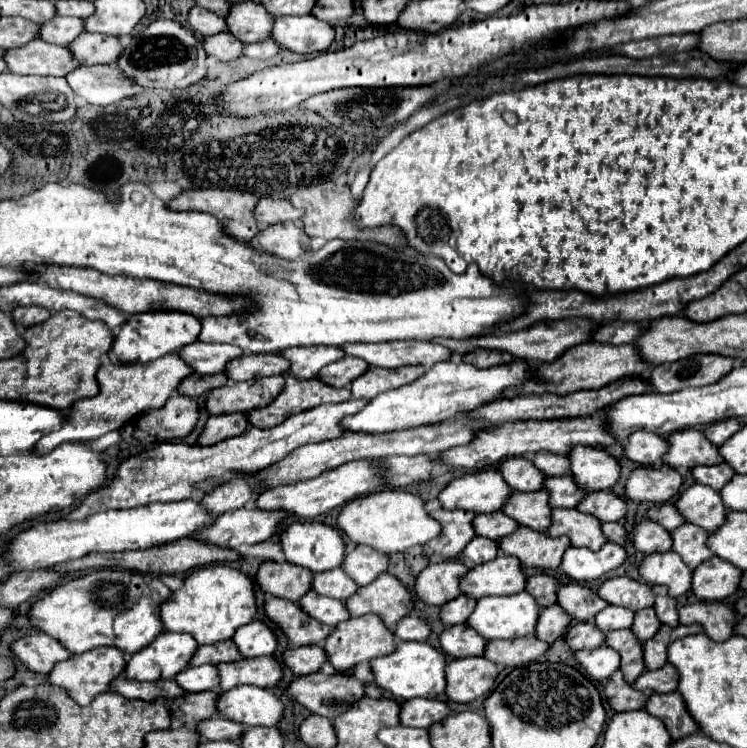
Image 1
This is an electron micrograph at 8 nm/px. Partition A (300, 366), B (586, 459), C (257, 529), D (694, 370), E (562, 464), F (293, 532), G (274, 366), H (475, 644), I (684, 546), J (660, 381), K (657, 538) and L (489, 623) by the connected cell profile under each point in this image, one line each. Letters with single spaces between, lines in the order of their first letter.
A
B
C
D J
E
F
G
H
I
K
L

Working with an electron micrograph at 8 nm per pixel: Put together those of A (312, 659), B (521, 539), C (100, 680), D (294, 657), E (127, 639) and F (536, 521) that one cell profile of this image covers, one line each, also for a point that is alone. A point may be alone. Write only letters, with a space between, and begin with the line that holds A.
A D
B
C
E
F

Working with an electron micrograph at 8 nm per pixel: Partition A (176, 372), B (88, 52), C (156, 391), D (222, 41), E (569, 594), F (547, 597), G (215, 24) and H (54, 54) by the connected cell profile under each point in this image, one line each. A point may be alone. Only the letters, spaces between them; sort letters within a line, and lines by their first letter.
A C
B
D
E
F
G
H

